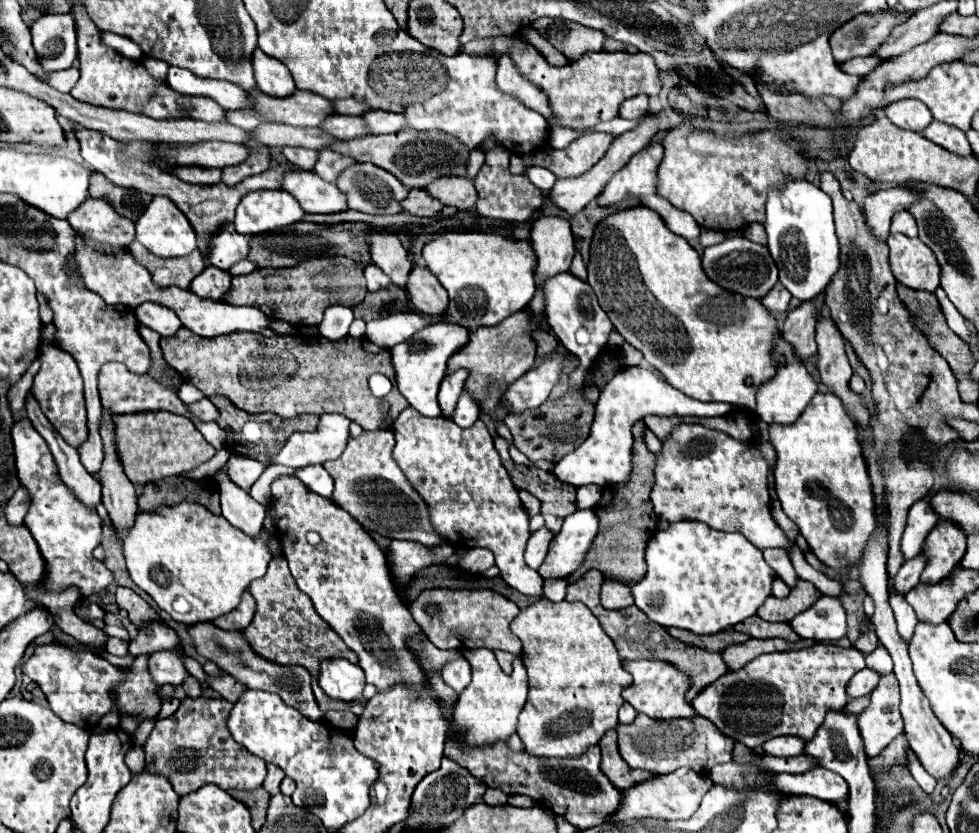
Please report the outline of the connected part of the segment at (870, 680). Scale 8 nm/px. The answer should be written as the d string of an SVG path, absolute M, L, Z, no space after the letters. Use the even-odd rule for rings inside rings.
M866 667L866 669L862 669L860 673L856 673L856 675L852 677L852 681L848 683L846 693L848 693L848 697L858 699L858 697L862 697L862 695L872 693L872 691L876 689L878 681L880 681L880 673Z

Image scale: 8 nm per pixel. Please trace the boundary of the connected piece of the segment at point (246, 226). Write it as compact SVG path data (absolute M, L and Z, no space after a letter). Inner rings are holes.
M258 189L242 197L236 207L234 229L242 235L274 231L300 221L304 215L298 201L282 189Z

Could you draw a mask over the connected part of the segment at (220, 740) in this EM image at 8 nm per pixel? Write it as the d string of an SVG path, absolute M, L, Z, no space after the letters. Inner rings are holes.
M222 697L182 699L178 711L172 717L156 721L148 741L144 743L144 769L152 775L166 777L180 797L208 783L214 783L224 791L250 791L260 787L266 777L266 761L260 761L256 755L248 753L248 749L232 739L226 727L228 709L232 709L232 703Z

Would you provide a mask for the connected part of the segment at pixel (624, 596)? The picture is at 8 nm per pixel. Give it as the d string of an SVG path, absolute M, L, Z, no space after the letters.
M606 579L602 585L602 605L606 609L624 609L634 603L632 589L616 579Z

